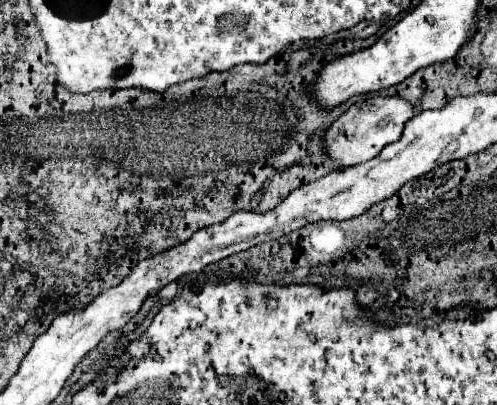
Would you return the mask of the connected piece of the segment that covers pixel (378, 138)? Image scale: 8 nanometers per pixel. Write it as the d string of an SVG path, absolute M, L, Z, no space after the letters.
M374 96L368 98L362 104L354 104L350 106L326 132L326 140L322 142L326 156L332 164L338 164L338 168L346 168L346 166L354 166L360 162L370 160L372 156L378 156L378 152L386 146L396 142L402 136L402 128L404 124L414 116L414 108L410 108L410 104L406 104L406 100L398 98L398 96Z

